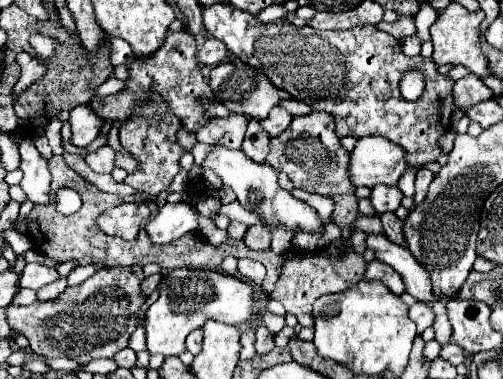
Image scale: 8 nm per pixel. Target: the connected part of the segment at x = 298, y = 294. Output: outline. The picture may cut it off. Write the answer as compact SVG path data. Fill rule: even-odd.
M300 253L296 257L290 259L290 263L284 265L284 271L280 273L280 279L276 281L276 289L270 293L272 299L280 301L286 309L286 313L296 315L298 323L302 327L312 327L312 303L324 295L324 293L336 293L336 291L346 291L348 287L356 285L358 281L362 281L362 273L364 273L366 261L362 259L362 255L356 253L346 253L342 257L328 257L326 253Z

